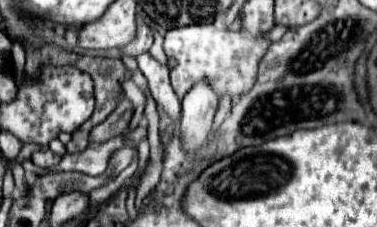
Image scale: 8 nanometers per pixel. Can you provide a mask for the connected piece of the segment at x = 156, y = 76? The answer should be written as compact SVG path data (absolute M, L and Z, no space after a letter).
M142 52L136 56L138 68L140 72L146 76L150 92L154 96L154 100L164 108L164 112L168 116L178 116L180 112L180 100L174 94L172 86L170 86L170 70L168 66L160 64L150 52Z

